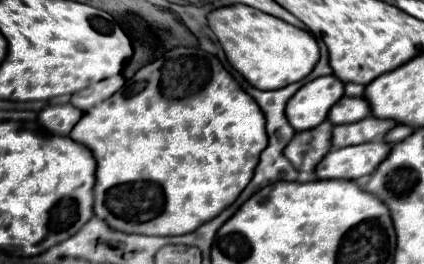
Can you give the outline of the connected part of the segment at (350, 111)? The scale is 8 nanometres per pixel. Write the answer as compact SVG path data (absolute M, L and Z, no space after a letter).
M343 96L329 112L329 120L337 124L351 124L359 122L371 114L371 106L363 96Z

